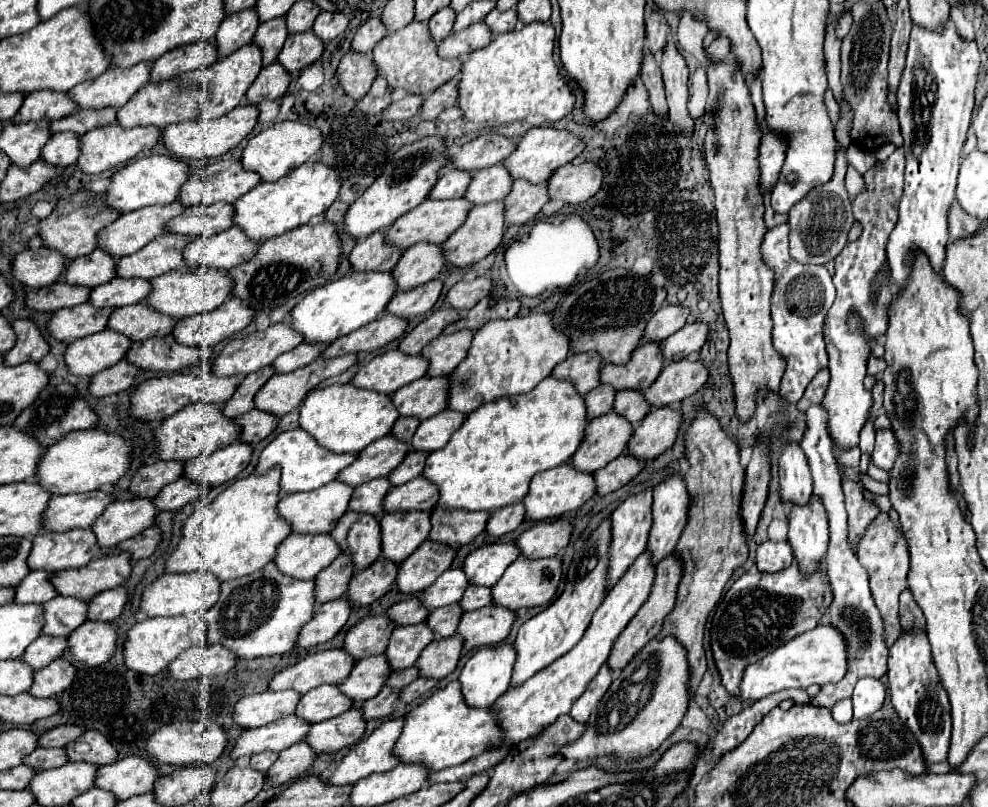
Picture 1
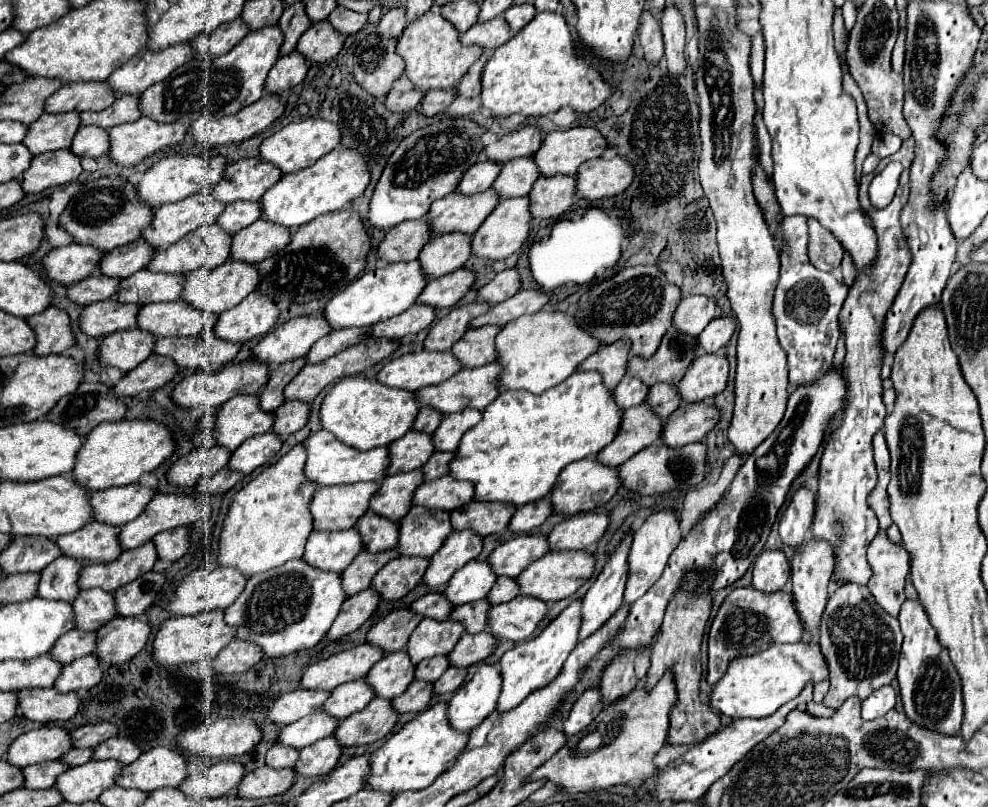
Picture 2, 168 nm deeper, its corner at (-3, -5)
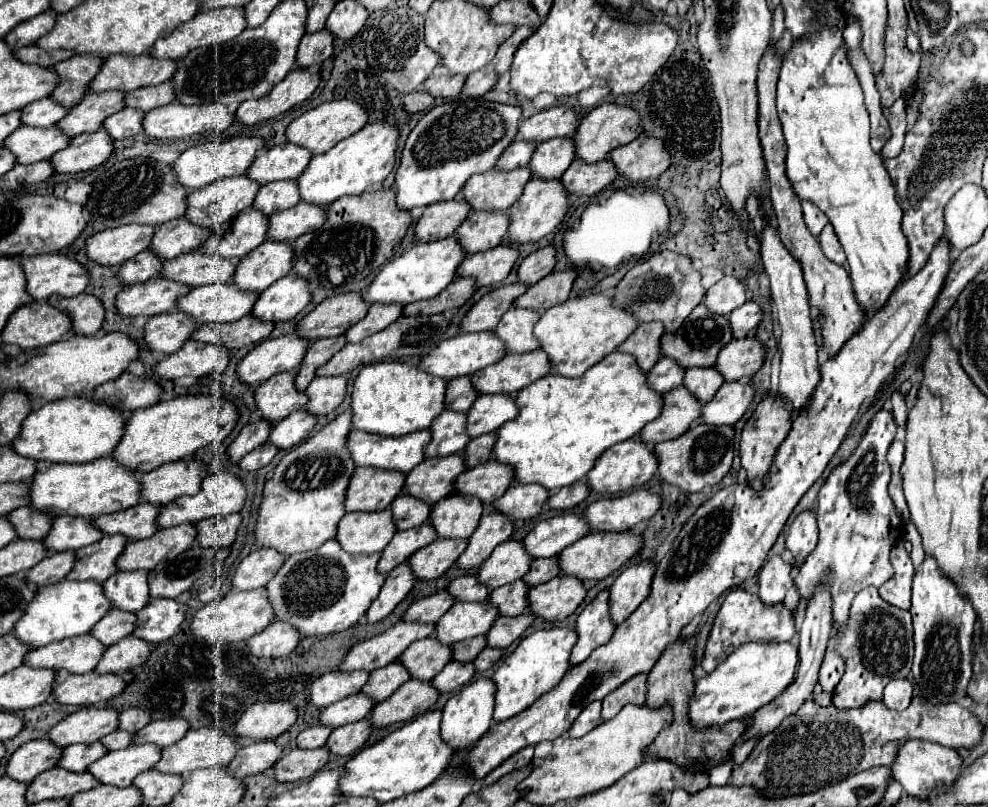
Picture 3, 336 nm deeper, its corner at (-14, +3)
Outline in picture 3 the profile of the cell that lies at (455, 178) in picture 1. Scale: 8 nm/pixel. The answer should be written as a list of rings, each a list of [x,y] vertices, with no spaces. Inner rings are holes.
[[[517,139],[515,143],[511,143],[511,147],[501,155],[497,169],[515,169],[515,167],[525,167],[531,161],[531,155],[535,153],[537,143],[533,141],[525,141],[525,139]]]

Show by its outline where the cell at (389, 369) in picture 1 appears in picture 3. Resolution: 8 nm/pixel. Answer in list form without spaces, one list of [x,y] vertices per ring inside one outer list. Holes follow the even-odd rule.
[[[491,331],[461,333],[457,337],[451,337],[447,341],[439,343],[427,357],[421,359],[419,369],[451,381],[451,379],[455,379],[459,375],[471,375],[475,371],[481,371],[483,367],[489,367],[489,365],[501,361],[505,355],[507,355],[507,347],[495,333],[491,333]]]

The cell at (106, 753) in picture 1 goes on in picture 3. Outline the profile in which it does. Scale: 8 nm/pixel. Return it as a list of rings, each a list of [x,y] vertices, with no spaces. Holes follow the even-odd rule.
[[[181,717],[151,721],[147,727],[143,727],[143,731],[135,733],[135,745],[155,743],[159,747],[169,747],[179,739],[183,739],[187,731],[189,731],[189,721]]]

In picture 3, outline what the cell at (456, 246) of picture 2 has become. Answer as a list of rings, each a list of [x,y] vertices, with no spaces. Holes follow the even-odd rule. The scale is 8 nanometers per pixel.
[[[471,211],[455,235],[467,247],[467,255],[473,255],[497,247],[507,235],[509,223],[511,217],[507,211]]]

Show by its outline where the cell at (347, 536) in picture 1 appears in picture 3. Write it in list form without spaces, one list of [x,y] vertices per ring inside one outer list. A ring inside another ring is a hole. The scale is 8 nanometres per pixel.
[[[403,493],[399,495],[399,499],[395,499],[395,503],[391,503],[391,511],[395,515],[397,529],[403,531],[423,525],[431,515],[431,505],[413,495]]]

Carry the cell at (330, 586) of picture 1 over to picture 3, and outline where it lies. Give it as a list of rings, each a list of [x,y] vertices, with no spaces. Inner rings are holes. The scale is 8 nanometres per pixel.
[[[423,523],[419,527],[413,527],[409,531],[397,531],[391,543],[383,549],[379,571],[389,573],[397,565],[405,563],[415,551],[423,549],[425,545],[433,543],[437,539],[437,531],[431,527],[431,523]]]

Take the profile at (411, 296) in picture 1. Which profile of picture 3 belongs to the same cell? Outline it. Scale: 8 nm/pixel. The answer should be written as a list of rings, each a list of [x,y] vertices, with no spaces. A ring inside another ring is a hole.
[[[497,245],[495,249],[469,255],[459,267],[459,277],[473,277],[479,287],[501,283],[519,259],[519,251],[513,245]]]

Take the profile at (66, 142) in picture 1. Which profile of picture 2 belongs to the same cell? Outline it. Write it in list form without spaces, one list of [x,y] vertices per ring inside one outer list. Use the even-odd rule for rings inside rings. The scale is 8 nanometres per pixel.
[[[82,127],[74,135],[70,151],[82,159],[96,159],[108,151],[108,135],[100,127]]]

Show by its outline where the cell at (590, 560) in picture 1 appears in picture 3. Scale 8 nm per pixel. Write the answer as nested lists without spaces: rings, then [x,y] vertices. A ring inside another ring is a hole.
[[[549,629],[533,631],[527,635],[519,647],[497,667],[491,681],[495,683],[495,711],[493,721],[501,723],[509,717],[525,711],[533,705],[543,693],[551,691],[569,669],[571,647],[575,645],[573,629]]]

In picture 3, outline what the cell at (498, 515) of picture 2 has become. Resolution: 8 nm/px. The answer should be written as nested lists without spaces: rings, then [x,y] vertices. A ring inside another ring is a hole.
[[[537,483],[511,485],[507,493],[493,503],[493,507],[509,515],[511,519],[531,519],[541,513],[549,495],[551,493]]]

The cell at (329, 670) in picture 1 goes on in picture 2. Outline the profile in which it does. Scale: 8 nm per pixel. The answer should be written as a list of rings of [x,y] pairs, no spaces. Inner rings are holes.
[[[366,643],[348,651],[334,653],[328,659],[310,665],[300,679],[300,687],[332,691],[342,683],[362,679],[370,671],[370,667],[382,657],[384,653],[378,647],[370,647]]]

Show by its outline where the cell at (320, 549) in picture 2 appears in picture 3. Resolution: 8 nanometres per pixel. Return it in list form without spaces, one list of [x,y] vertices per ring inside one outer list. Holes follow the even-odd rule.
[[[391,509],[347,513],[339,521],[337,541],[349,553],[379,553],[393,539],[397,527]]]

